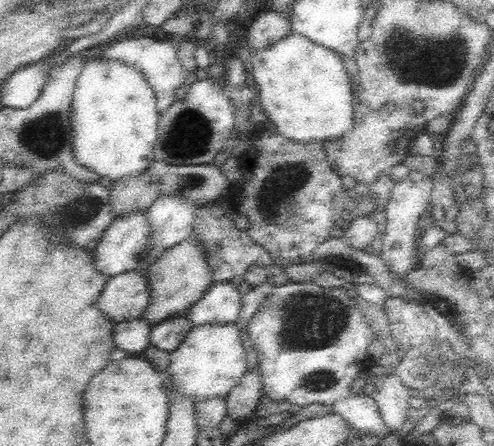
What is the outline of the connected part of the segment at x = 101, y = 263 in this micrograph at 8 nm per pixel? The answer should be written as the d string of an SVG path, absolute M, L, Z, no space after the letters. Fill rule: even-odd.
M132 212L130 215L116 217L92 251L96 270L108 277L135 271L141 267L140 261L148 255L148 239L150 228L144 212Z

